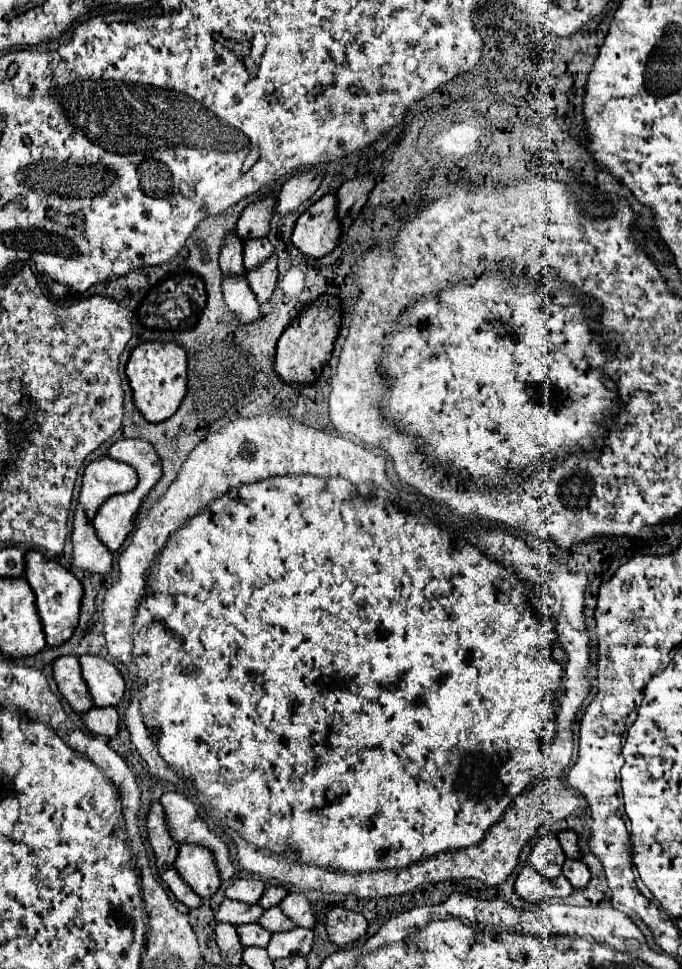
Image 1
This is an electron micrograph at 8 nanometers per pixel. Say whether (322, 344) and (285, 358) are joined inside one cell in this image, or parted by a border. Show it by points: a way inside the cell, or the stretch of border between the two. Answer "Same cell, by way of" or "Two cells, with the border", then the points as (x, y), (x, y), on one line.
Same cell, by way of (321, 343)

